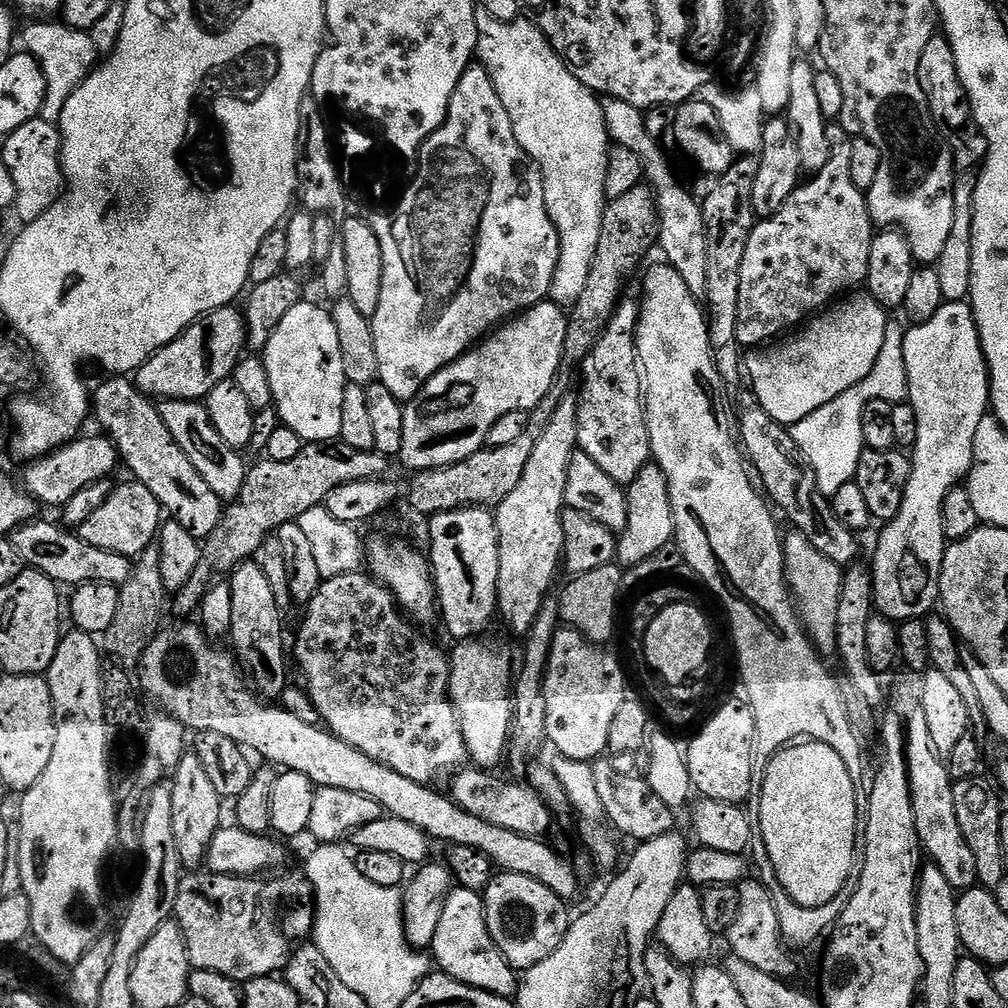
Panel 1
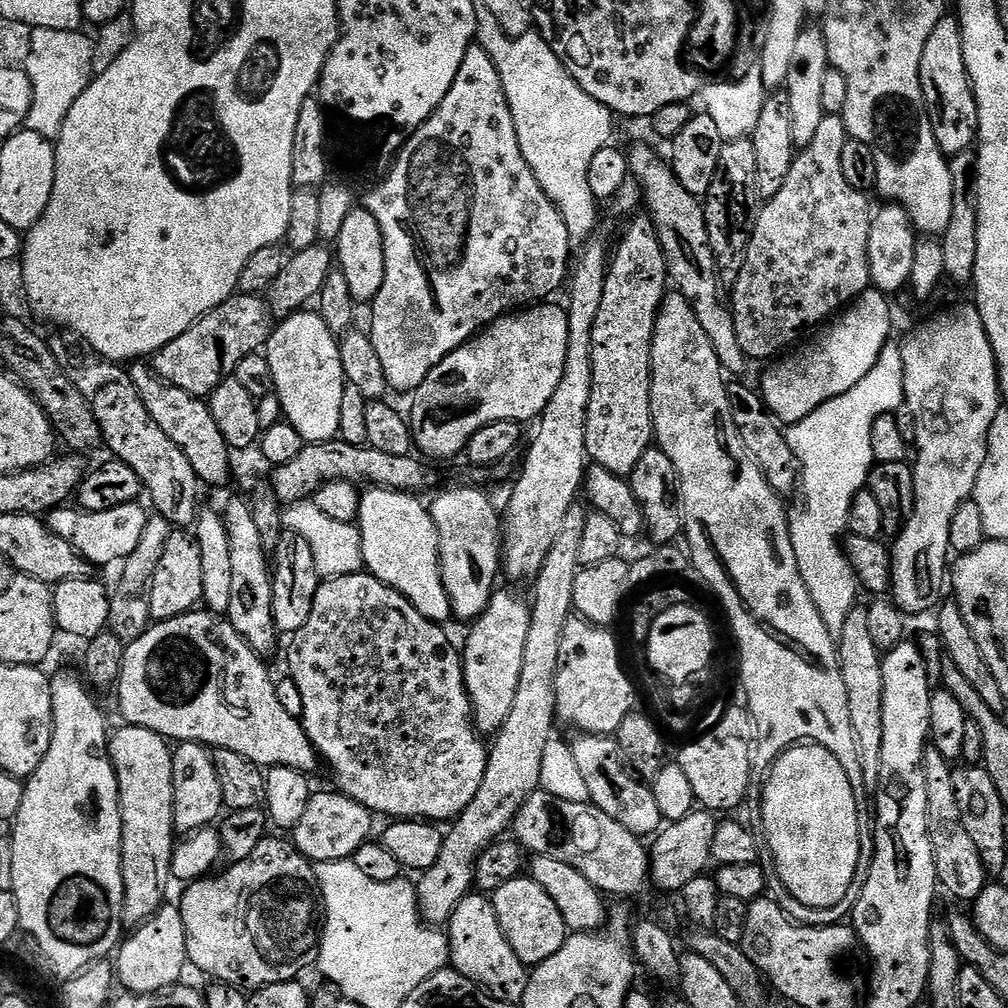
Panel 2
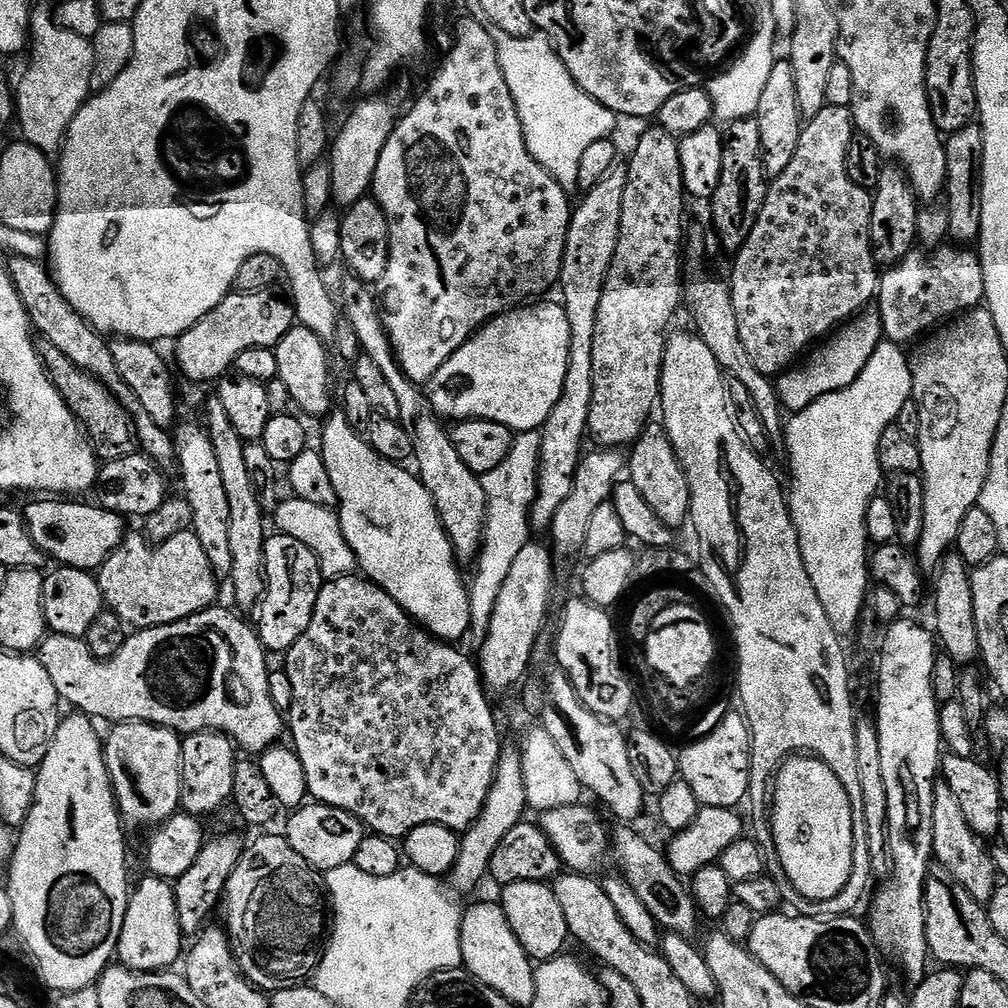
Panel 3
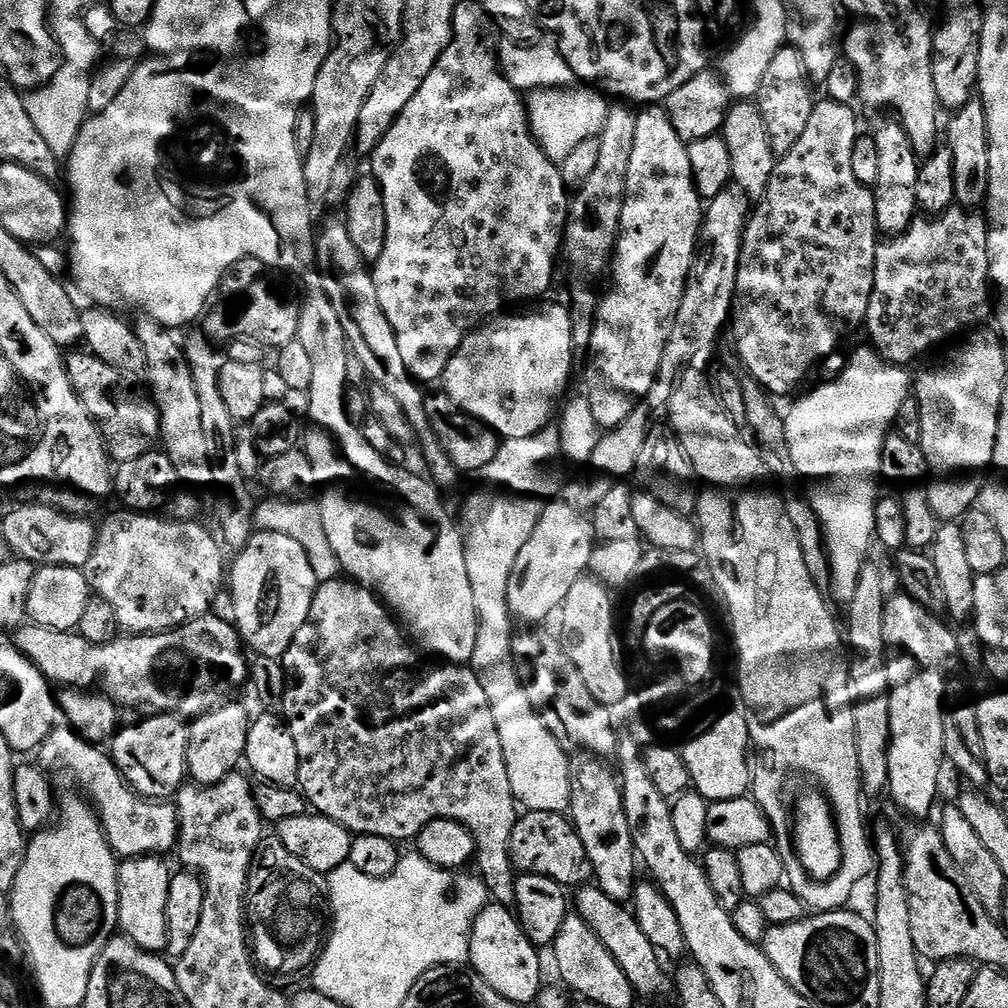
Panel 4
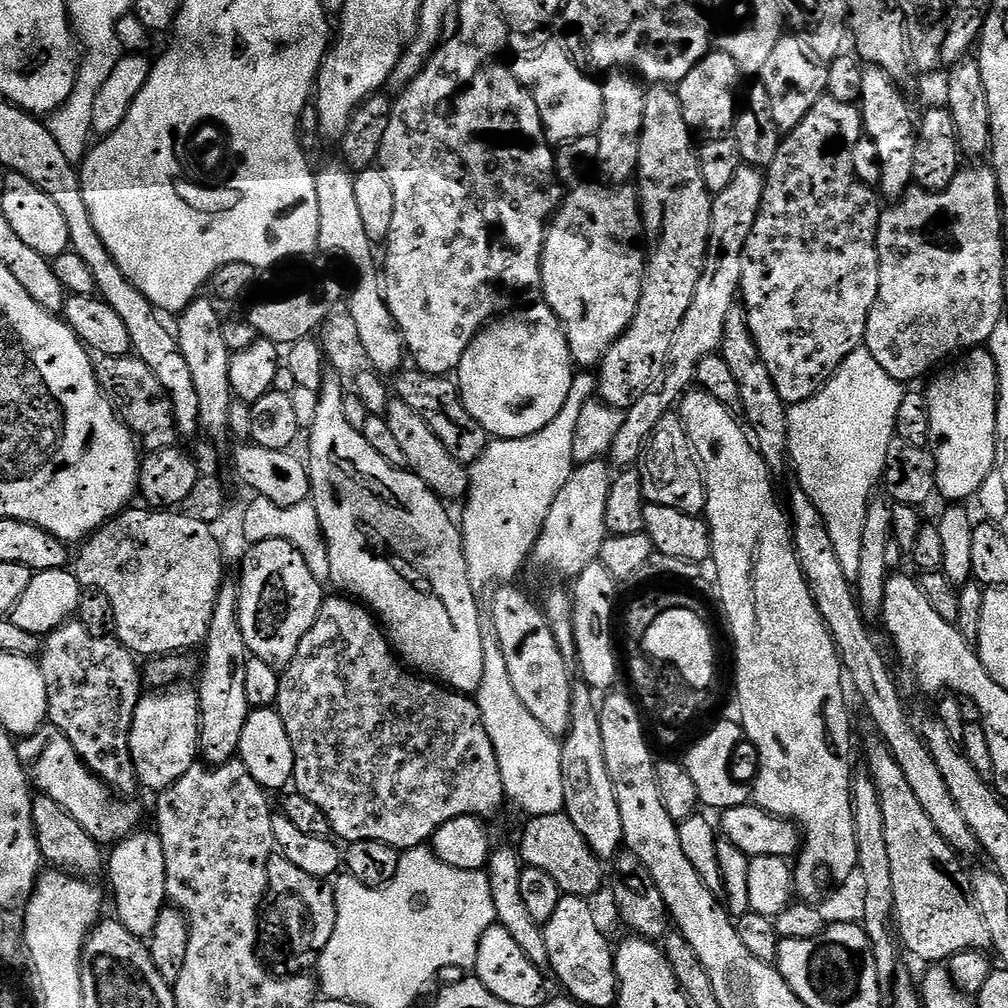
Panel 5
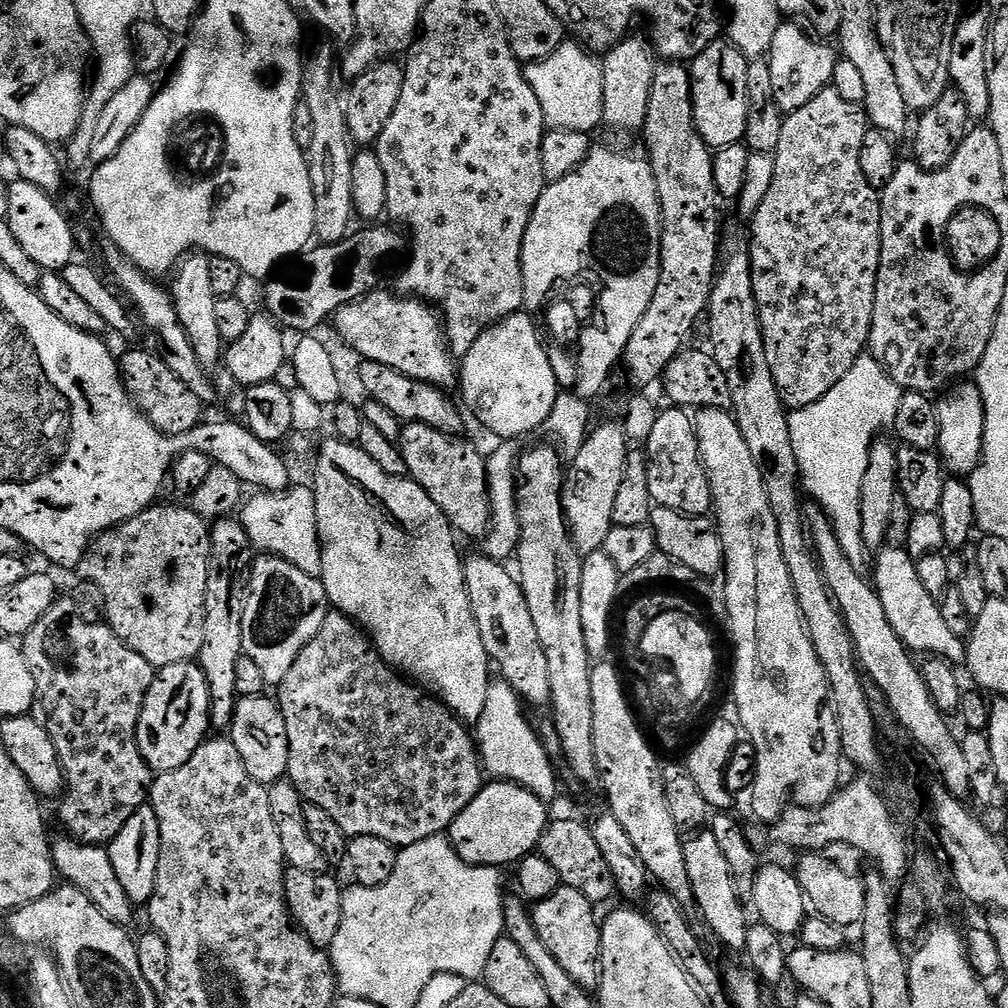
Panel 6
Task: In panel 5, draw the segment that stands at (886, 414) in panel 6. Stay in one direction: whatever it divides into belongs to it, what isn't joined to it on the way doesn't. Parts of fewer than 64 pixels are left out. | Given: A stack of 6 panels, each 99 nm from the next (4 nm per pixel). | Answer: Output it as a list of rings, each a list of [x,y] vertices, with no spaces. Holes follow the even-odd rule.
[[[861,346],[838,366],[821,392],[788,409],[788,455],[800,479],[798,486],[806,490],[826,518],[826,530],[830,530],[842,574],[853,582],[862,559],[862,525],[868,501],[884,475],[886,450],[896,435],[898,406],[902,406],[905,391],[905,385],[890,378],[874,362],[874,354]]]

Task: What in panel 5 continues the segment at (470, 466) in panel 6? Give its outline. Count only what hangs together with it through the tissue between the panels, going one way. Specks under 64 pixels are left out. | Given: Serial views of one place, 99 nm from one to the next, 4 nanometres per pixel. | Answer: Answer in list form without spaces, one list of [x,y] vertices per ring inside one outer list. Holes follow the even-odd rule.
[[[392,398],[388,401],[388,411],[384,413],[383,418],[406,454],[408,471],[414,473],[418,478],[422,478],[422,482],[426,482],[426,486],[430,486],[430,490],[445,502],[451,502],[451,500],[460,502],[467,497],[469,469],[465,465],[459,464],[450,454],[450,450],[446,450],[446,446],[442,446],[438,434],[434,434],[434,430],[430,430],[430,426],[426,426],[422,414],[410,410],[410,406],[406,406],[406,402]]]

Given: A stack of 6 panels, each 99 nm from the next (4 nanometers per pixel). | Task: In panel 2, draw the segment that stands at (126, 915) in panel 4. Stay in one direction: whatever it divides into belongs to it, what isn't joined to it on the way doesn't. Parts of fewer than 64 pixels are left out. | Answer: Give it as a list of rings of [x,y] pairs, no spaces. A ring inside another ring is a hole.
[[[165,903],[163,908],[158,909],[145,924],[131,929],[123,937],[122,943],[114,956],[115,979],[125,993],[137,996],[138,994],[150,994],[158,990],[175,988],[181,983],[180,975],[184,968],[189,967],[188,951],[186,950],[186,926],[182,926],[180,909],[175,903]]]

